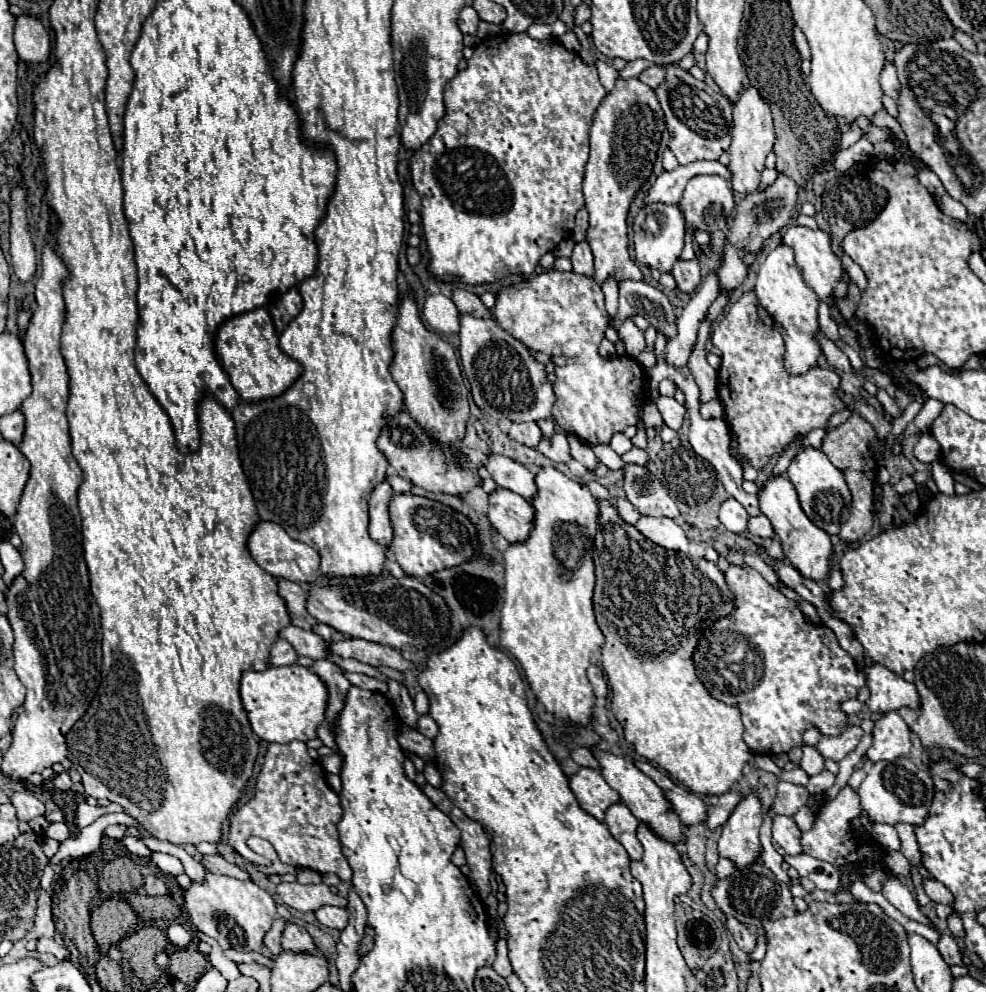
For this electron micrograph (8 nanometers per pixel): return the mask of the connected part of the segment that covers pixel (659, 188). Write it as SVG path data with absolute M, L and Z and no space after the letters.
M694 161L688 165L680 165L674 171L664 171L658 179L655 180L654 185L650 187L644 203L668 203L674 205L680 201L682 191L686 187L686 183L700 173L712 173L712 175L720 175L724 179L732 179L732 173L726 165L722 165L720 161Z

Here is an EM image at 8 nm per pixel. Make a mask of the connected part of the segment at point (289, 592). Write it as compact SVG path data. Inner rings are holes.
M278 579L278 593L286 601L286 607L292 617L292 625L304 631L312 631L318 621L306 609L306 591L302 589L302 585L286 581L286 579Z

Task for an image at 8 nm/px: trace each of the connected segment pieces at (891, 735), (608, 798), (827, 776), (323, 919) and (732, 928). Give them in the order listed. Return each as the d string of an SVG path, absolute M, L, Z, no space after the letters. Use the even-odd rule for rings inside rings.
M896 711L882 715L874 725L872 735L874 735L874 743L866 751L866 755L872 763L882 761L882 759L894 761L896 757L906 755L912 747L910 729Z
M580 767L580 771L570 777L570 789L574 791L580 807L598 821L604 821L606 809L620 801L620 795L604 781L598 769Z
M824 771L824 773L820 773L820 775L810 777L806 789L808 789L808 793L812 793L812 795L814 795L814 793L824 793L828 787L834 785L834 781L836 781L836 775L832 775L830 771Z
M324 905L324 907L316 909L316 919L320 925L324 925L328 929L338 929L338 931L342 931L348 925L346 909L332 907L332 905Z
M730 917L730 919L726 921L726 927L728 927L728 931L732 933L734 941L738 943L738 947L740 947L742 951L746 951L746 953L752 953L752 951L754 951L756 943L758 943L758 937L756 937L754 933L750 933L746 925L742 925L740 921L736 921L734 917Z

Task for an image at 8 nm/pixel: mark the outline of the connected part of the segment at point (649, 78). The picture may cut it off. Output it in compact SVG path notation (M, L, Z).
M652 65L652 67L648 67L646 71L642 71L640 79L642 79L646 85L650 85L652 89L656 89L660 83L664 83L664 79L666 79L666 69L660 67L660 65Z

